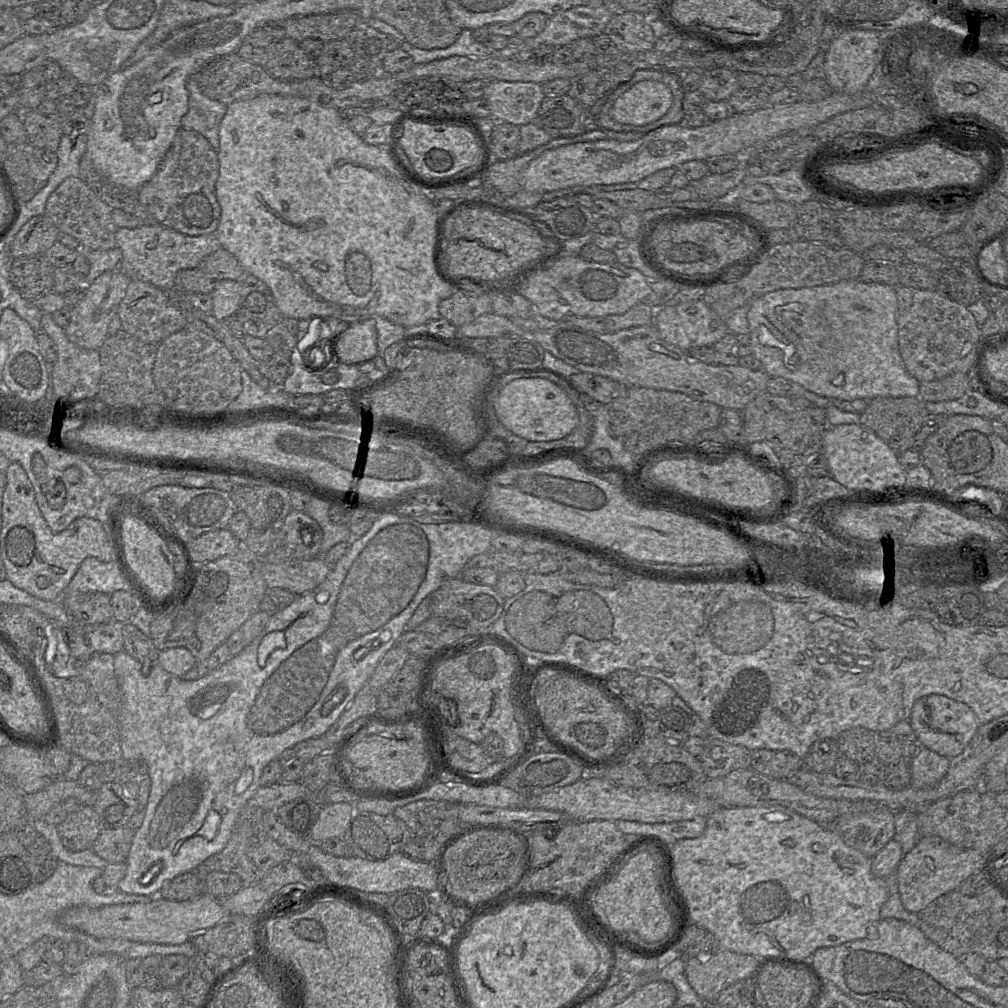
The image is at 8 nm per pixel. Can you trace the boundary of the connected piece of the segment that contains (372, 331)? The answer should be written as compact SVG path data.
M373 319L349 323L349 327L335 339L331 354L334 353L338 361L348 365L363 363L378 355L377 331Z

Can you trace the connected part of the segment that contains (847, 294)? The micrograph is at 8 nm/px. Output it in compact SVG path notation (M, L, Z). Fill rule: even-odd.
M860 279L842 280L833 284L799 289L779 289L755 300L747 314L752 354L770 377L783 377L802 385L808 391L830 400L873 399L876 397L918 396L920 382L906 369L899 350L897 326L898 301L896 287L884 283L864 282Z

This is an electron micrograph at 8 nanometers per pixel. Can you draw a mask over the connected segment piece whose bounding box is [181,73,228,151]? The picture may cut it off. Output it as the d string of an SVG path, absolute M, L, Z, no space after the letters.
M192 73L186 82L188 91L188 112L182 117L183 128L202 134L217 151L219 128L227 106L204 95L199 87L198 73Z

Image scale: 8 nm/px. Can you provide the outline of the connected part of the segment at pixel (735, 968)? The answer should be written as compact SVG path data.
M720 950L714 955L685 959L685 975L689 985L705 1002L714 1003L718 995L729 985L746 978L752 978L760 969L763 957L738 954L728 950Z

